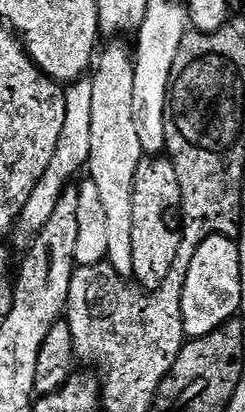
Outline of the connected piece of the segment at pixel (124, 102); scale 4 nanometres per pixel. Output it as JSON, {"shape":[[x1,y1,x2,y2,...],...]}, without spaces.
{"shape":[[122,42,108,43,111,44,104,51,102,48,89,79,93,85,93,138,89,145,86,170,93,185,97,185,105,208,109,236,106,262,117,269,120,277,130,280,133,276,133,181,137,177,137,165,141,165,145,152,141,149,137,125,133,122,135,61,132,52,119,44]]}

